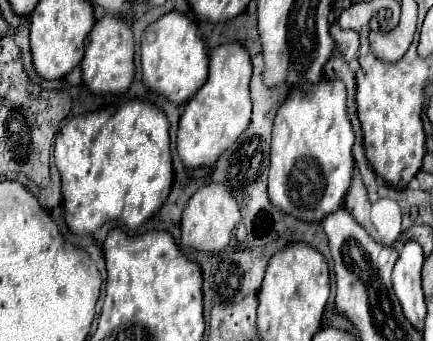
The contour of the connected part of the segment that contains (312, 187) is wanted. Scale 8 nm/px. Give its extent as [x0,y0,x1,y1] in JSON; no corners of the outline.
[268,80,354,222]

